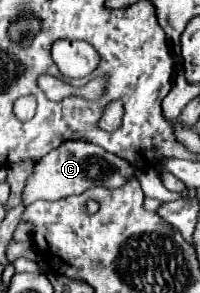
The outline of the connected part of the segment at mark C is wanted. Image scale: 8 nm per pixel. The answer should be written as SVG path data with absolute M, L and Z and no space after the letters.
M66 141L66 143L62 143L62 147L50 151L50 155L42 157L36 163L34 173L28 177L26 187L22 191L22 203L30 205L40 199L58 201L58 199L64 199L70 195L80 195L96 185L116 189L116 187L126 185L132 179L136 179L136 169L130 163L126 163L124 159L114 157L100 145L86 143L86 141Z

